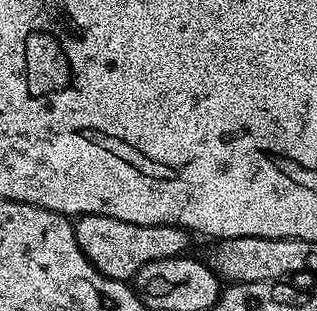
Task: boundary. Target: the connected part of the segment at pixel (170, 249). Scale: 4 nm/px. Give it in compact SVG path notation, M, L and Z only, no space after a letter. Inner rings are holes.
M79 217L77 218L74 234L80 251L108 279L129 282L148 263L165 257L180 257L192 240L191 234L176 225L137 225L124 223L120 219L107 217Z

